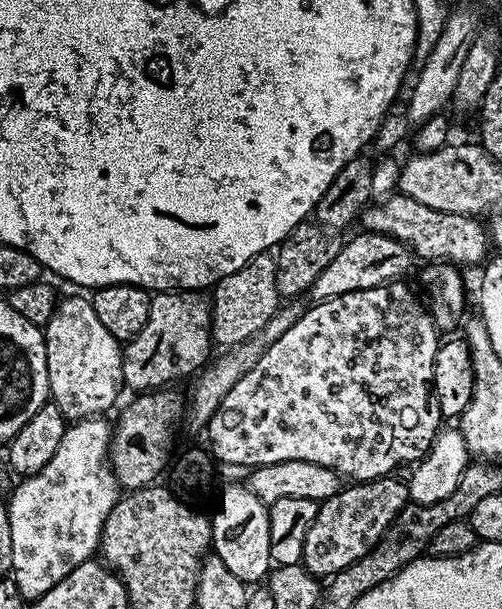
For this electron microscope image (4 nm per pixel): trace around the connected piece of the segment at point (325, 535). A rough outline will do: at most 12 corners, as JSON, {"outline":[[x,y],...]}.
{"outline":[[407,482],[341,486],[319,504],[305,569],[354,565],[410,501]]}

